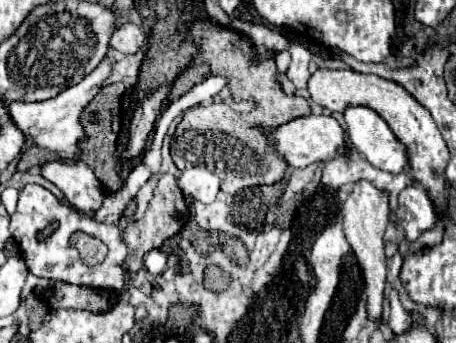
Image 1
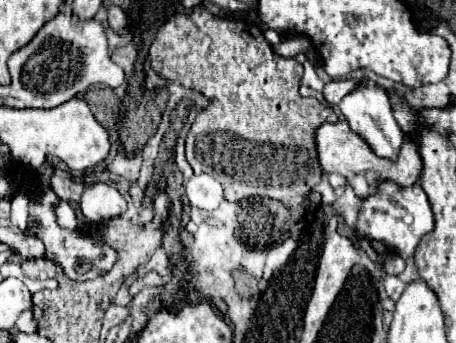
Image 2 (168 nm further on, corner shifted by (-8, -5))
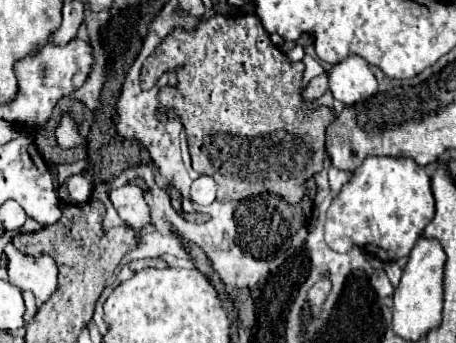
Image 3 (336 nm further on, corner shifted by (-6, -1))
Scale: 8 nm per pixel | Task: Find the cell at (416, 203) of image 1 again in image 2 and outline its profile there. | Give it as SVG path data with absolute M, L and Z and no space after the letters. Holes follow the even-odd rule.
M384 182L384 184L380 184L380 188L374 196L362 200L356 228L358 228L360 236L372 238L372 240L382 240L390 252L394 252L402 258L408 258L414 254L414 248L422 240L422 236L434 228L434 216L430 210L428 196L420 184L398 190L394 184Z

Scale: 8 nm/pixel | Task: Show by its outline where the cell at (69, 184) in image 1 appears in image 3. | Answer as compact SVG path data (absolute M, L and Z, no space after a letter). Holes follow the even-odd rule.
M122 186L110 192L110 200L118 212L118 216L132 226L134 230L150 226L150 208L144 200L144 190L138 186Z

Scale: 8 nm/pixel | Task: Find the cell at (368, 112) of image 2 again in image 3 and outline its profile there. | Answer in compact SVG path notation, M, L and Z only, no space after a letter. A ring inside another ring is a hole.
M346 56L346 60L332 64L326 74L334 98L344 102L346 106L366 100L378 92L378 82L362 56Z

